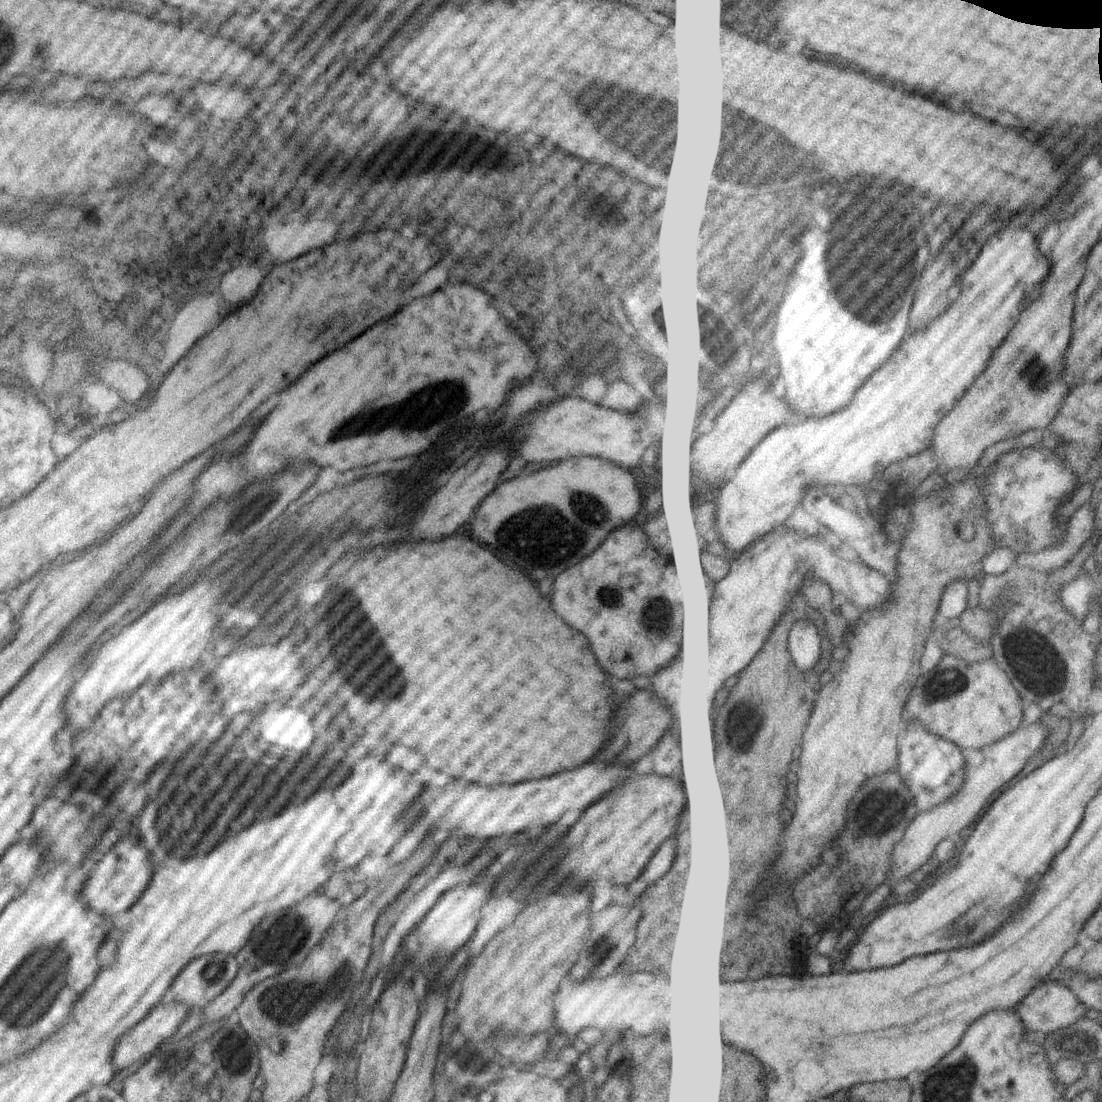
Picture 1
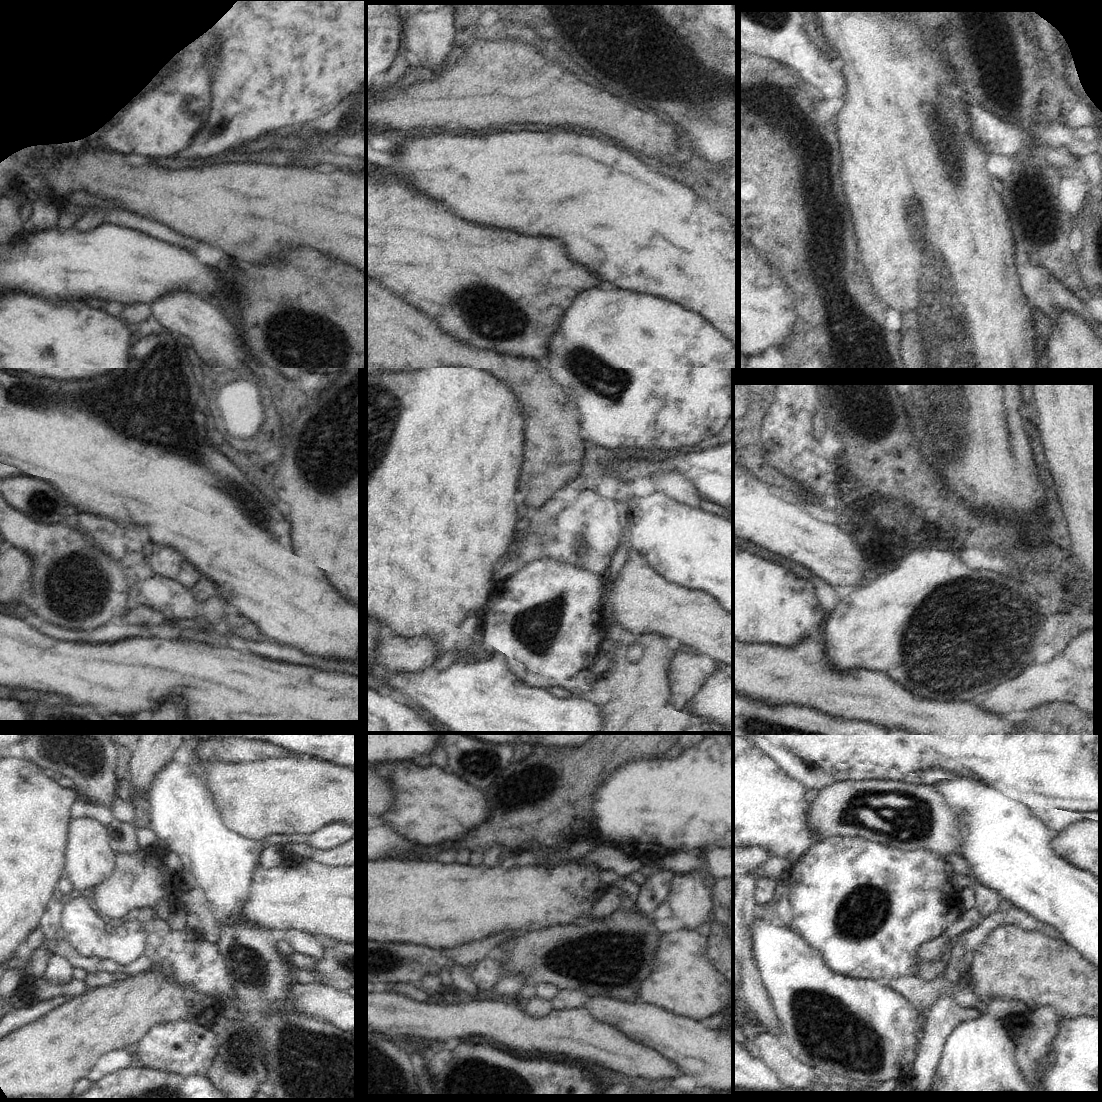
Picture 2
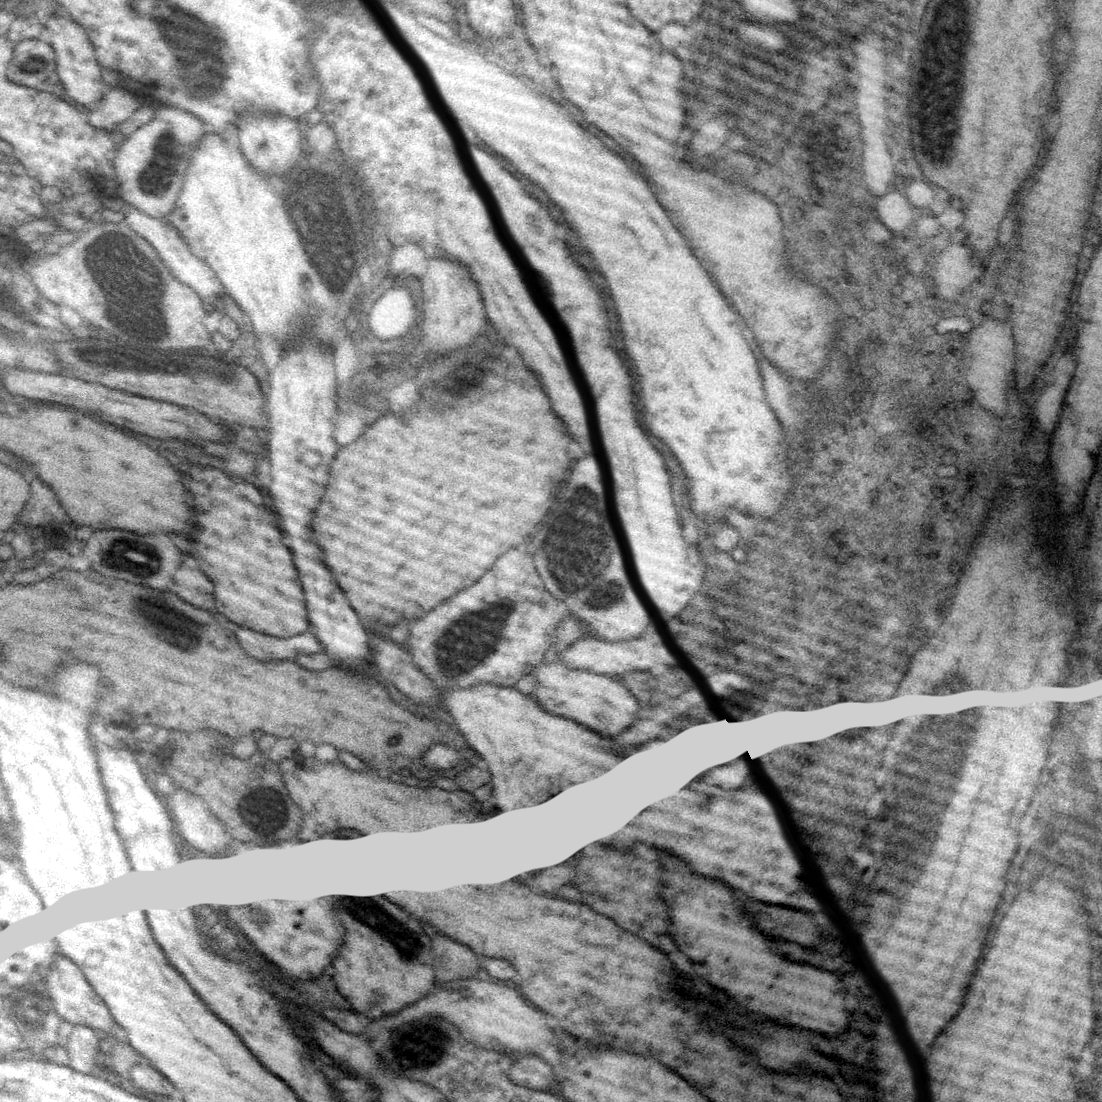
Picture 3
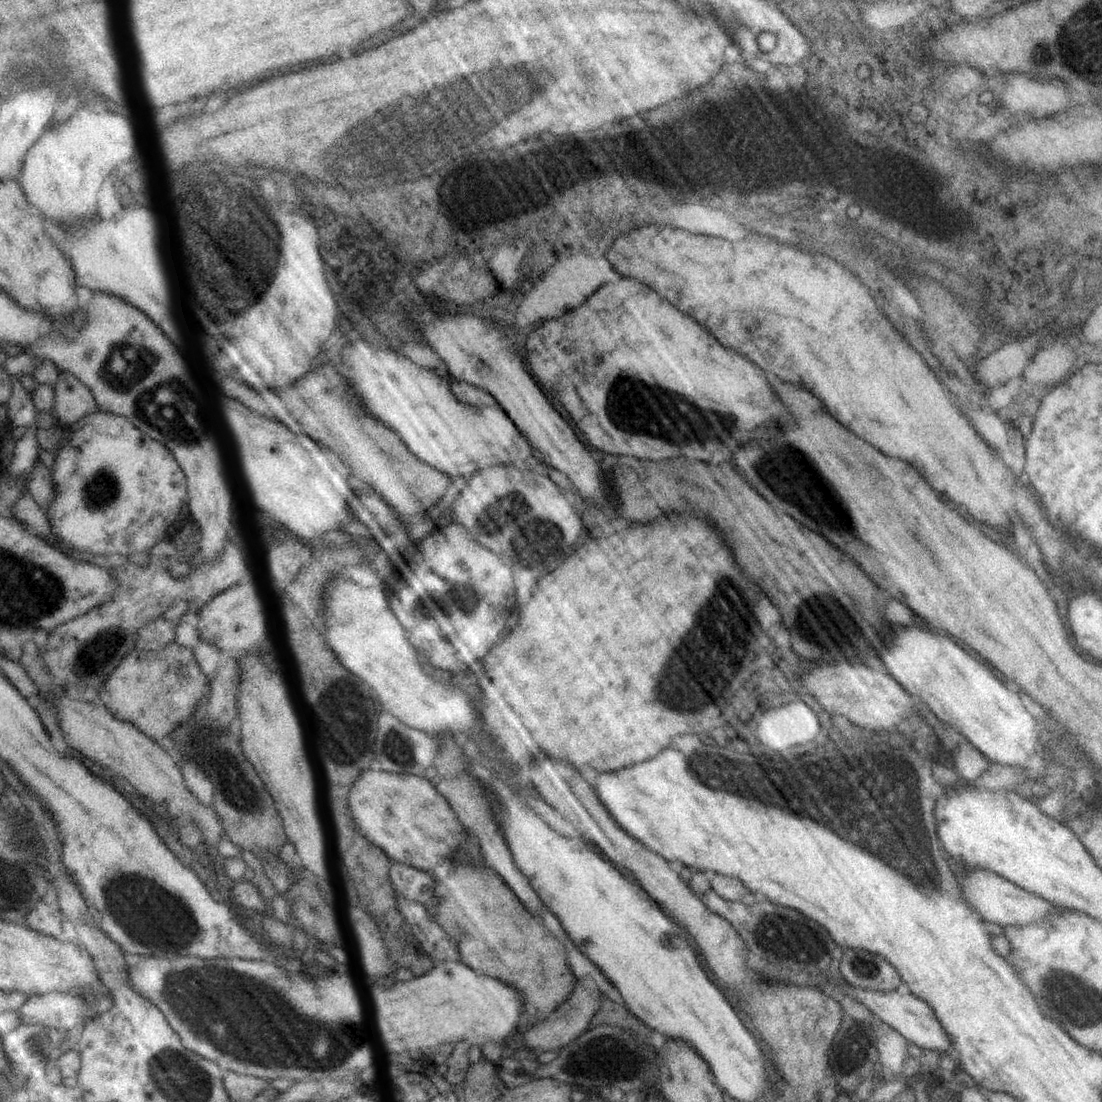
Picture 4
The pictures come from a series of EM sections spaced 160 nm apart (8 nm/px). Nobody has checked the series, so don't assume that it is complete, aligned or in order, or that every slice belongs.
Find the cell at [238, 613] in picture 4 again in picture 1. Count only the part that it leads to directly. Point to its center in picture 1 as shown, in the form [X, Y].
[745, 604]

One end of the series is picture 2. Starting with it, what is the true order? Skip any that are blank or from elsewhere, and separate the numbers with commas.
2, 4, 1, 3

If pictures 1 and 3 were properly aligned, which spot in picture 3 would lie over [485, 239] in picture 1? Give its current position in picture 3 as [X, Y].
[852, 516]

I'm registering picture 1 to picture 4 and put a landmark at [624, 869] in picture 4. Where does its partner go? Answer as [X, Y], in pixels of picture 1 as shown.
[433, 866]

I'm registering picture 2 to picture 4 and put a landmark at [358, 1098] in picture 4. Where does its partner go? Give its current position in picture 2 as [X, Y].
[209, 1037]

